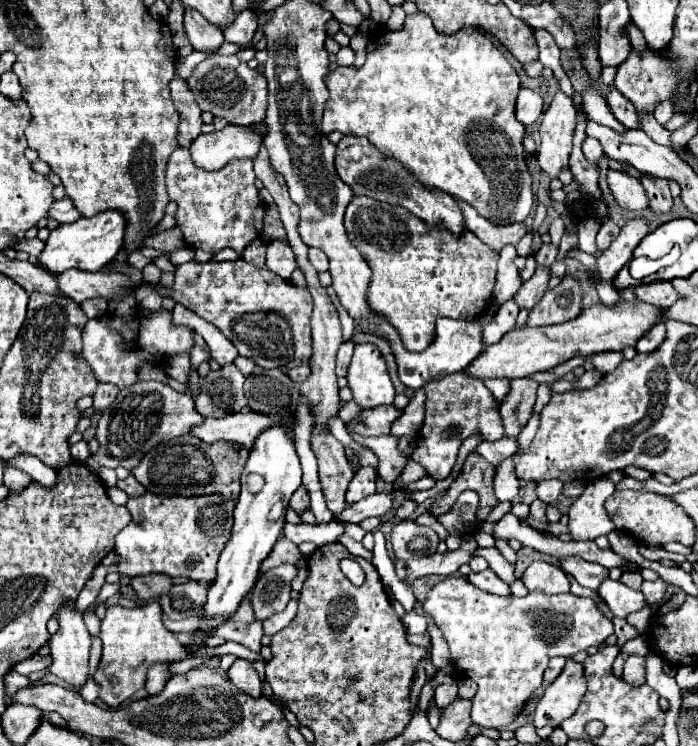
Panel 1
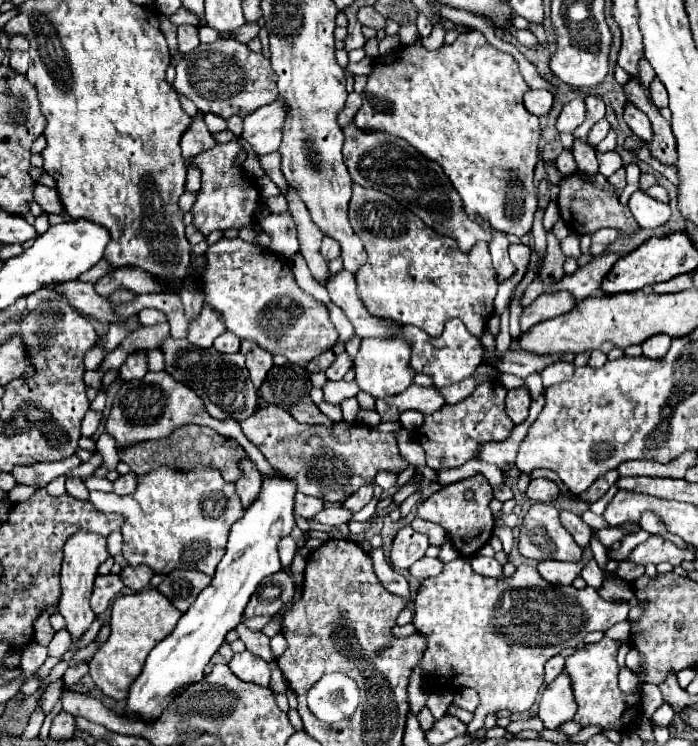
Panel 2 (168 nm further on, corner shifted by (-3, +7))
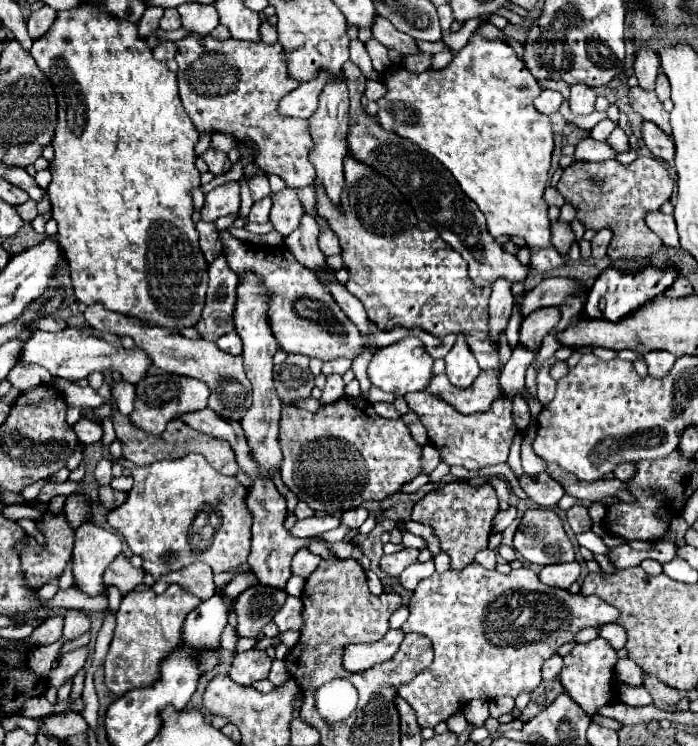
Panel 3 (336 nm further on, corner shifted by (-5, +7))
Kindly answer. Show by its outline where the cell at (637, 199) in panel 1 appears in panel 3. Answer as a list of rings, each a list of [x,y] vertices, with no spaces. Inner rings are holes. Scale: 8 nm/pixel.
[[[652,212],[646,216],[646,224],[652,232],[656,232],[666,246],[678,246],[678,232],[676,232],[676,222],[674,216],[662,214],[662,212]]]

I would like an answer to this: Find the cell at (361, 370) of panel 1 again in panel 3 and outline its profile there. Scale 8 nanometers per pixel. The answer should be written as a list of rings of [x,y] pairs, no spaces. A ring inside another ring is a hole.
[[[406,336],[404,340],[398,340],[396,344],[390,344],[382,348],[378,354],[374,354],[368,366],[368,378],[374,386],[382,388],[384,392],[392,392],[394,396],[404,396],[408,392],[422,392],[428,388],[432,380],[432,364],[434,360],[426,352],[422,340],[416,340],[416,336]]]

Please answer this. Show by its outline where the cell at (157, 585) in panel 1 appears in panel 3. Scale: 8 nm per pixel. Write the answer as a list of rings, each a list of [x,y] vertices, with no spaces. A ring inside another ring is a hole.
[[[118,556],[108,566],[108,572],[104,572],[104,584],[118,588],[122,596],[126,596],[132,590],[142,588],[142,578],[144,578],[144,570],[134,568],[130,560],[124,556]]]

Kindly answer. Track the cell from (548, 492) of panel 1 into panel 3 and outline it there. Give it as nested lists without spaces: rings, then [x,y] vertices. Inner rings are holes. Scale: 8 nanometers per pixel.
[[[540,472],[540,474],[534,474],[534,476],[522,474],[520,486],[532,502],[536,502],[538,506],[544,506],[544,508],[556,506],[560,502],[560,498],[564,496],[562,486],[556,480],[552,480],[546,472]]]

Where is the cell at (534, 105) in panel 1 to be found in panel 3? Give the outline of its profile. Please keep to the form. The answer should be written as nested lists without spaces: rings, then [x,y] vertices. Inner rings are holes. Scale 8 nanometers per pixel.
[[[542,90],[542,94],[534,100],[534,108],[542,114],[554,114],[558,112],[560,104],[564,102],[562,94],[560,92],[554,92],[554,90]]]

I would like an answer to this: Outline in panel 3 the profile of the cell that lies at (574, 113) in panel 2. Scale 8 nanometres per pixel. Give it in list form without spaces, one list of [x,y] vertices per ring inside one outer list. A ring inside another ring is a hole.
[[[576,84],[570,88],[570,108],[574,114],[590,114],[594,110],[594,100],[596,92],[594,88],[588,88],[584,84]]]

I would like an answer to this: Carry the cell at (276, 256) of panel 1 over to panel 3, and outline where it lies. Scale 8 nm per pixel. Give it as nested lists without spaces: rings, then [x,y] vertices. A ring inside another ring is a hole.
[[[284,188],[276,194],[272,194],[270,222],[274,224],[276,232],[280,232],[282,236],[288,236],[294,228],[298,228],[302,214],[304,214],[304,208],[298,200],[296,190]]]

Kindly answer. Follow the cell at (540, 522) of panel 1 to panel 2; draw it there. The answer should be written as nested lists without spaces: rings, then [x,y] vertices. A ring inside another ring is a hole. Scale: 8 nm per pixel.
[[[544,502],[532,504],[522,518],[518,548],[526,558],[532,560],[582,560],[582,548],[574,544],[570,532],[560,524],[558,510]]]

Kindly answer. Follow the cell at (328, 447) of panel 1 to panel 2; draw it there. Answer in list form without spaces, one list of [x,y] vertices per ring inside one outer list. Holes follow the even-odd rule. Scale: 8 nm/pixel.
[[[284,364],[274,366],[268,372],[266,380],[258,390],[258,396],[266,404],[284,406],[298,422],[334,428],[334,422],[328,416],[324,416],[318,410],[318,406],[312,404],[310,390],[312,390],[310,374],[298,364]]]

